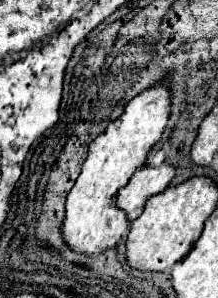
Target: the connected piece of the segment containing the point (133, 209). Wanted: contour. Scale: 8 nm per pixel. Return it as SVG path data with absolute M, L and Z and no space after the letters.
M161 163L157 167L145 165L131 177L131 181L123 189L119 189L117 205L127 213L129 219L135 219L139 217L139 213L143 213L147 199L167 189L173 177L175 167L171 163Z

